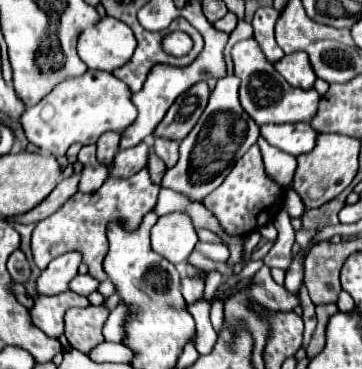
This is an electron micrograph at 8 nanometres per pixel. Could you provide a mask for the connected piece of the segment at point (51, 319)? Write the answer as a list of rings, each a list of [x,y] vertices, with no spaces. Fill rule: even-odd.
[[[70,290],[56,296],[36,298],[34,308],[30,310],[32,322],[48,336],[60,338],[64,334],[64,312],[72,306],[90,306],[90,302]]]

